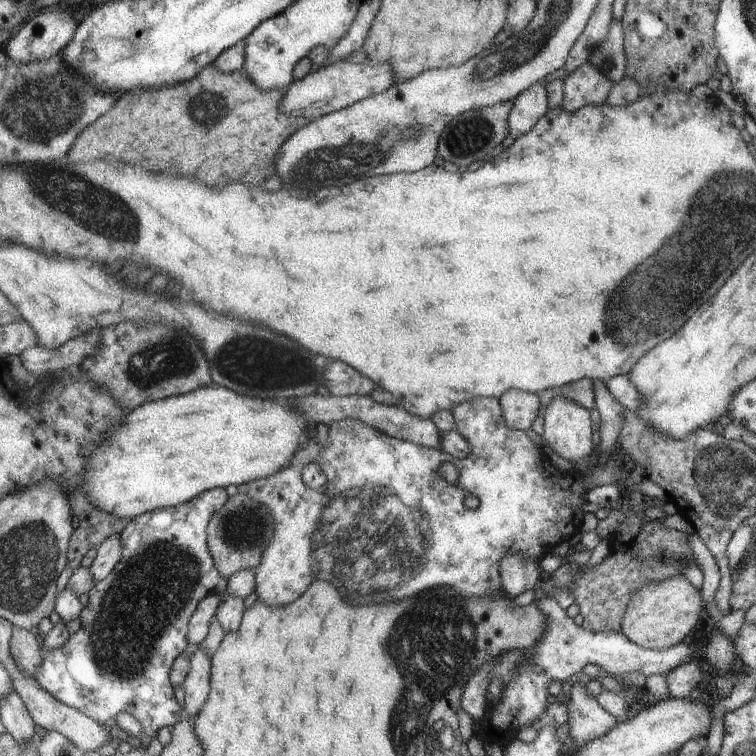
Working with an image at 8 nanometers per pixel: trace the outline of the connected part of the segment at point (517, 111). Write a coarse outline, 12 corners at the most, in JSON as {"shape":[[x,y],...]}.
{"shape":[[541,82],[515,96],[509,134],[531,132],[547,112]]}

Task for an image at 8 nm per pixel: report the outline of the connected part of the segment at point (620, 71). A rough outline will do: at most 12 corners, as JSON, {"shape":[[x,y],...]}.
{"shape":[[611,18],[587,62],[617,84],[625,76],[623,22]]}

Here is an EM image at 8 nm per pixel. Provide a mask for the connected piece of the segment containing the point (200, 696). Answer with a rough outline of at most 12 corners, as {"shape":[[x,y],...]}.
{"shape":[[197,648],[185,690],[185,712],[197,718],[213,692],[213,656]]}

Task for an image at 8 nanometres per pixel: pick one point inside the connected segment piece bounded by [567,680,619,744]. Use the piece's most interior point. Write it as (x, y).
(587, 721)

